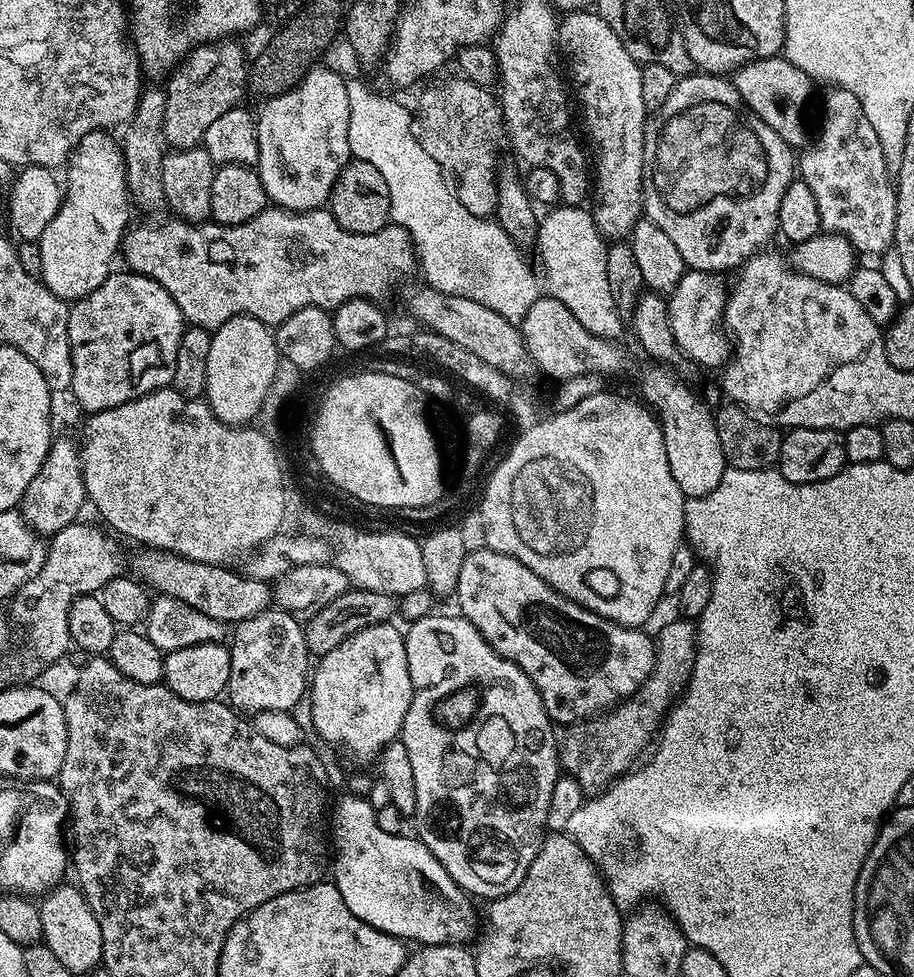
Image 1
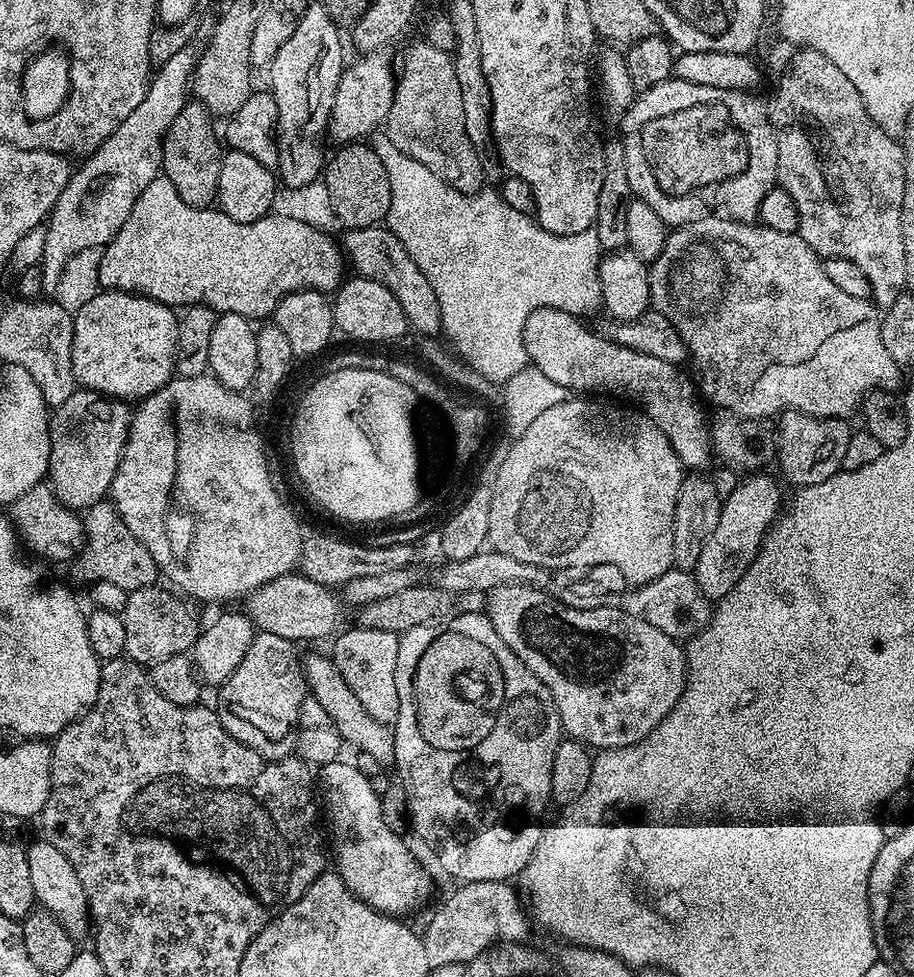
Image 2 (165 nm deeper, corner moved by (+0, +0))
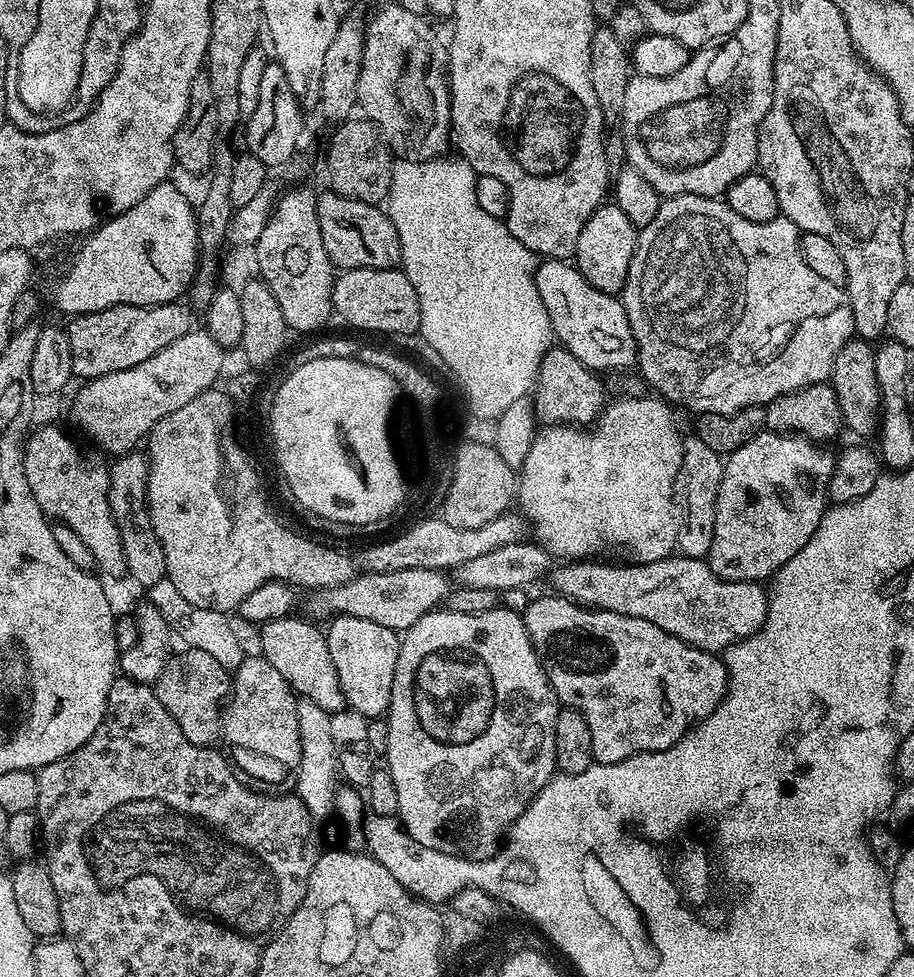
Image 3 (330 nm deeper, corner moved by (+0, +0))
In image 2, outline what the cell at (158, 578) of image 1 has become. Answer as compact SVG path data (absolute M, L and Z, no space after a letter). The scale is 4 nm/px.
M303 574L279 576L248 593L246 614L253 625L266 634L278 634L278 638L293 642L320 640L323 636L331 637L337 631L336 623L340 620L342 600L332 592L335 591L329 585L314 582Z

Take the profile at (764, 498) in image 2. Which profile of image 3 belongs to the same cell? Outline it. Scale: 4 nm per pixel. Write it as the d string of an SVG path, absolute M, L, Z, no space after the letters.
M765 430L750 438L746 446L738 446L738 450L727 453L722 482L718 486L714 542L710 542L706 557L715 576L730 582L767 581L783 564L790 562L806 542L810 542L826 511L828 483L836 461L836 456L824 448L827 447L806 436Z

